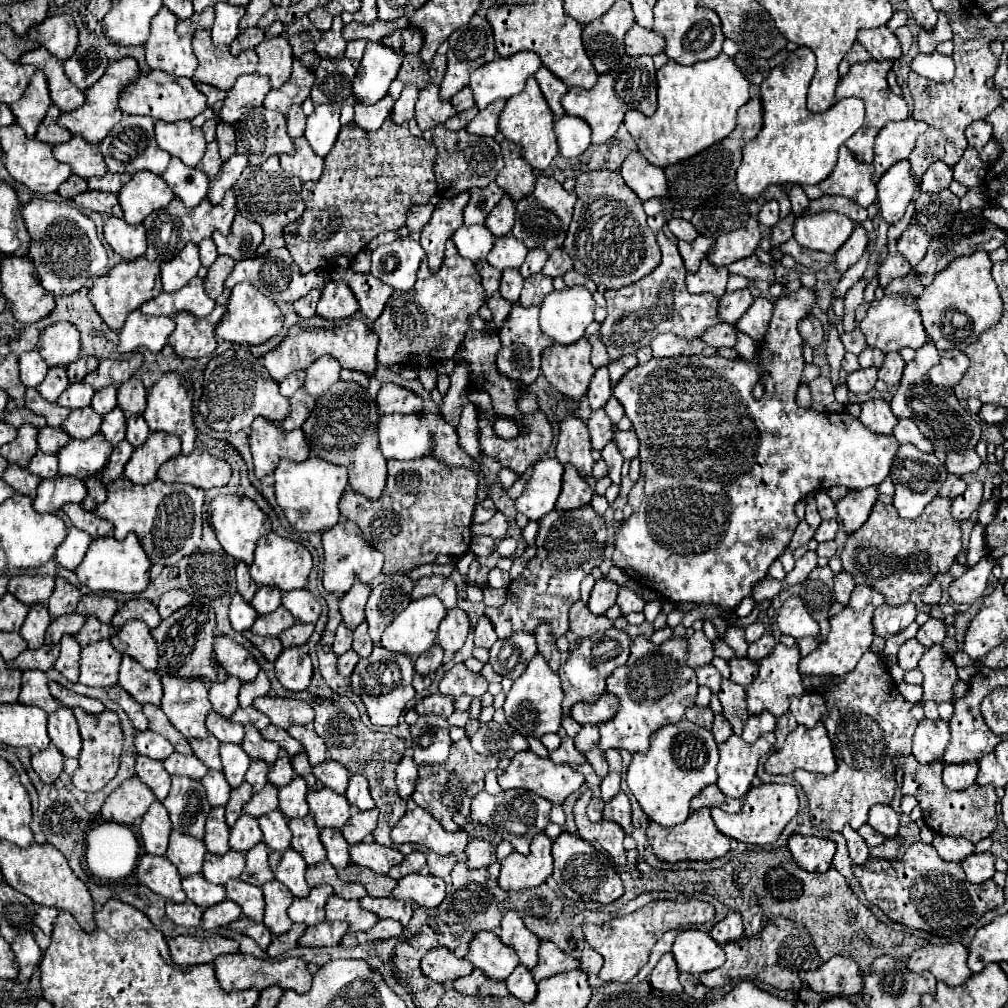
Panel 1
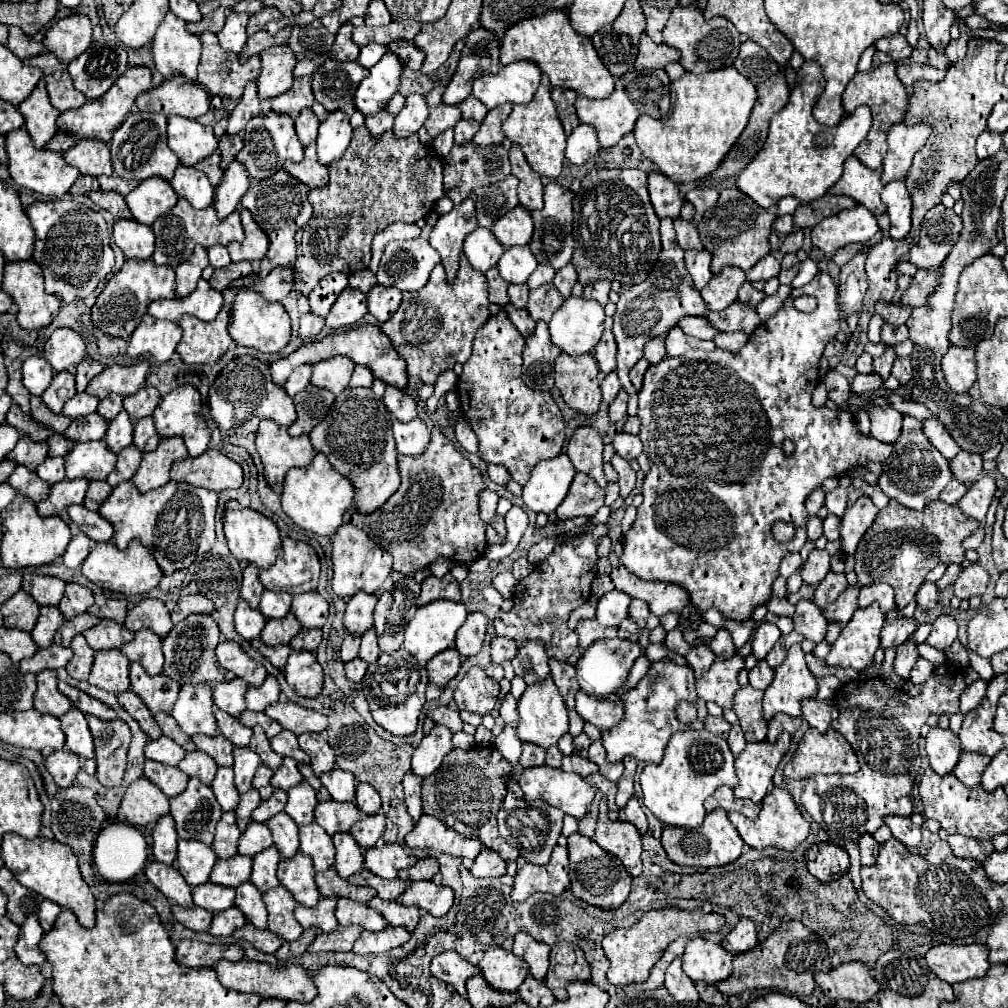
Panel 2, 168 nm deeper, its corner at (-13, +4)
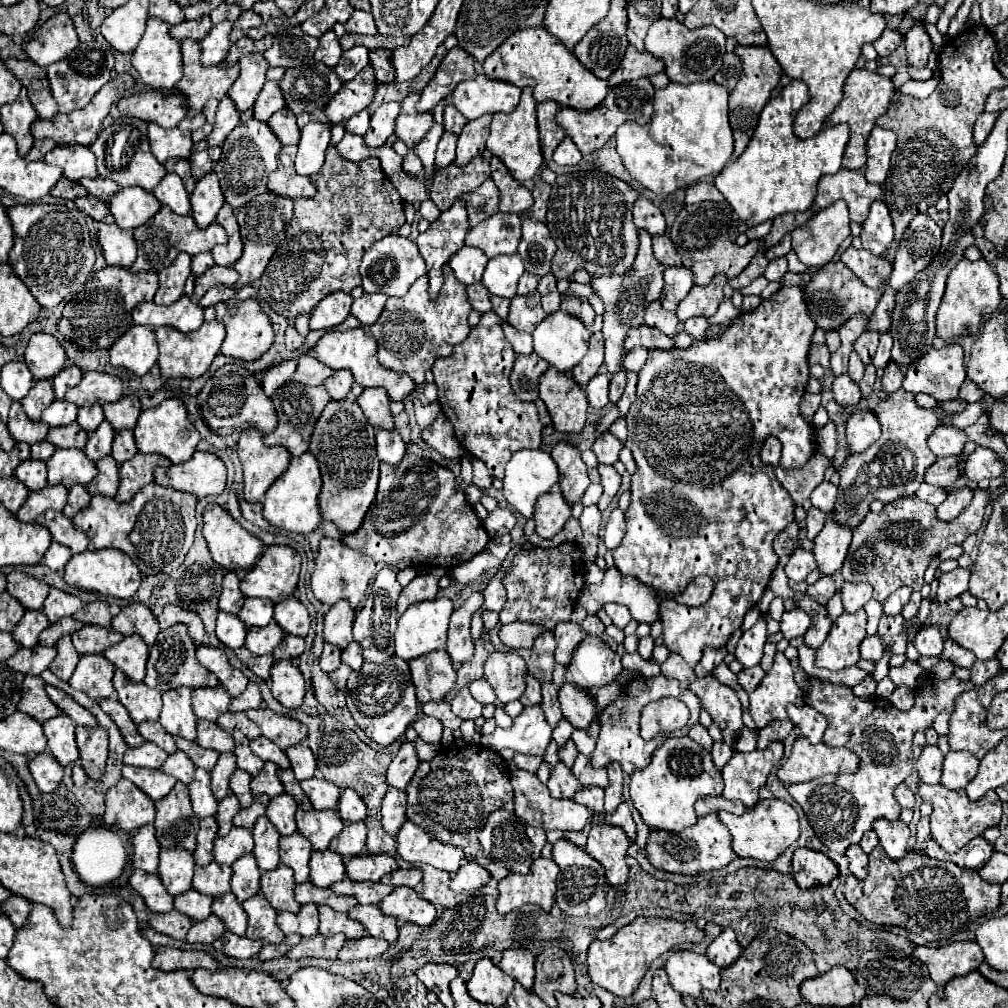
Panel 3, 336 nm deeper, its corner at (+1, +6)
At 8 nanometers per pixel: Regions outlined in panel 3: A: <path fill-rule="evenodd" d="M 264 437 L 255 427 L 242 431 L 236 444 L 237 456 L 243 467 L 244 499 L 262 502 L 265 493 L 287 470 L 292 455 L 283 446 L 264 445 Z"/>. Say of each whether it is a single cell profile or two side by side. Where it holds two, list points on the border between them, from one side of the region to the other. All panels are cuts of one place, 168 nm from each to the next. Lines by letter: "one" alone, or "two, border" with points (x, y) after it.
A: one

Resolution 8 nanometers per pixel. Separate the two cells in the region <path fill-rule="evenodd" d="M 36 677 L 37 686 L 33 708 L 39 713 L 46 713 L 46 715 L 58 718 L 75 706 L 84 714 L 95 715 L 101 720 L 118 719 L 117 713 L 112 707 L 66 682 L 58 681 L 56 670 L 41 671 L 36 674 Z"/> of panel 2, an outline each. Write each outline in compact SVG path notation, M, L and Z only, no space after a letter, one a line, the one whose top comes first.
M47 669L36 674L37 686L34 695L33 708L39 713L46 713L55 717L61 717L73 706L71 702L58 689L56 670Z
M58 681L58 689L73 702L76 709L79 709L84 714L95 715L96 718L105 721L118 719L117 713L112 707L100 702L99 699L94 699L88 693L80 691L80 689L72 687L72 685L63 681Z

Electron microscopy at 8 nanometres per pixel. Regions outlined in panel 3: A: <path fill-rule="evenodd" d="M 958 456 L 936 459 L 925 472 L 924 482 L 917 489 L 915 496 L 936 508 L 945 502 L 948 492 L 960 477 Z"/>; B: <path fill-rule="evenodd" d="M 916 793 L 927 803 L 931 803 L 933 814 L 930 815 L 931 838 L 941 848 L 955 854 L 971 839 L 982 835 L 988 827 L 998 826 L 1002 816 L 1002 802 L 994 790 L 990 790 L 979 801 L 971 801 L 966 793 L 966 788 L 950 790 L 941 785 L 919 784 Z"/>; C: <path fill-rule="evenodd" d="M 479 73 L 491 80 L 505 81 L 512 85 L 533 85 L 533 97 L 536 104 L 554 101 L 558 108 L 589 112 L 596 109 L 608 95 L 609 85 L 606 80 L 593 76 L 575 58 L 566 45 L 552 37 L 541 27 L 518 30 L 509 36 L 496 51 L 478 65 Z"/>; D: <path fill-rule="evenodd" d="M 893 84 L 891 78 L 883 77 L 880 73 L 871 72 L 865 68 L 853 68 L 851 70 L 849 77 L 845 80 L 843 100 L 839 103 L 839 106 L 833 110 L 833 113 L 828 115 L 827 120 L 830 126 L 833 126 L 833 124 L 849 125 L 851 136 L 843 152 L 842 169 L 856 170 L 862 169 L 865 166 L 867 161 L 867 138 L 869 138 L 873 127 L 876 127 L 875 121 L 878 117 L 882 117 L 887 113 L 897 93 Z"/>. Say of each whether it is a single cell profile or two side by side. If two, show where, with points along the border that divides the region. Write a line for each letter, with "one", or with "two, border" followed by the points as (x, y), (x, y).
A: two, border (924, 482), (940, 486), (948, 491)
B: one
C: one
D: one

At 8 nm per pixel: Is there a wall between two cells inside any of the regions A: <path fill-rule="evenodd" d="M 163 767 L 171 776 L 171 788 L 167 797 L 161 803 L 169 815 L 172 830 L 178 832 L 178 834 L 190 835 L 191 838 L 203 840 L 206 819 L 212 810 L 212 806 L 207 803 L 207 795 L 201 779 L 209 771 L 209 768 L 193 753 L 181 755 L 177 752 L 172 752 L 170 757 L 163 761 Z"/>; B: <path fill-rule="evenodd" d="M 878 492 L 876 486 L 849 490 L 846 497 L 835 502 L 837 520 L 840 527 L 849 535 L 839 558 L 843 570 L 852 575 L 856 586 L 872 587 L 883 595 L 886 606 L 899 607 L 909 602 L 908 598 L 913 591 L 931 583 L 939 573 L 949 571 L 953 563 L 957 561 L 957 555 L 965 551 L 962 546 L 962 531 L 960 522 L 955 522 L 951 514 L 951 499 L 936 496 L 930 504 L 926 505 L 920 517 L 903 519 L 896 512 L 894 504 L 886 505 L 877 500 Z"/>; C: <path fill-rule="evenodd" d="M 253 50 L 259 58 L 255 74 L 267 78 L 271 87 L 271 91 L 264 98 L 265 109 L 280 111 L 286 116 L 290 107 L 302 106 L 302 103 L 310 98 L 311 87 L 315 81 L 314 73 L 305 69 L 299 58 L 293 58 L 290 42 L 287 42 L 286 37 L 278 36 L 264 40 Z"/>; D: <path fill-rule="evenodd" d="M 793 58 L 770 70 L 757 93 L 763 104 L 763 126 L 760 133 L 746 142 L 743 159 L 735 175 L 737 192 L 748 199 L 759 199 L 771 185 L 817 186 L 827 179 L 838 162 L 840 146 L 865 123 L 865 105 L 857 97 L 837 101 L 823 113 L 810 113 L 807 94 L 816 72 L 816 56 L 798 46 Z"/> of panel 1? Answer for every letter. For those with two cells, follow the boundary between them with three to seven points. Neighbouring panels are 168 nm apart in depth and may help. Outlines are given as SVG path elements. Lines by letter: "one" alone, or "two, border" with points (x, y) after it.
A: two, border (171, 776), (184, 775), (200, 781)
B: two, border (876, 499), (871, 507), (868, 518), (849, 536)
C: two, border (293, 58), (287, 79), (278, 88), (271, 89)
D: one

